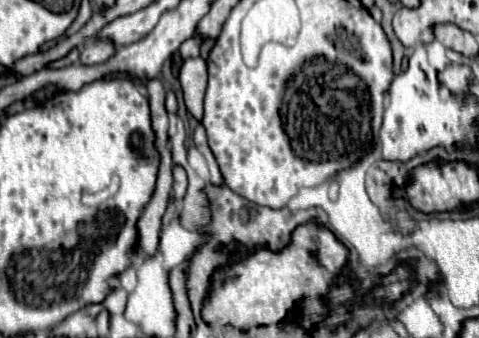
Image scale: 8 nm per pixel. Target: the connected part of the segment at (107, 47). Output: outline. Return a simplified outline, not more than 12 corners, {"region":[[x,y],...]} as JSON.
{"region":[[94,41],[80,51],[82,65],[104,63],[114,55],[110,41]]}

